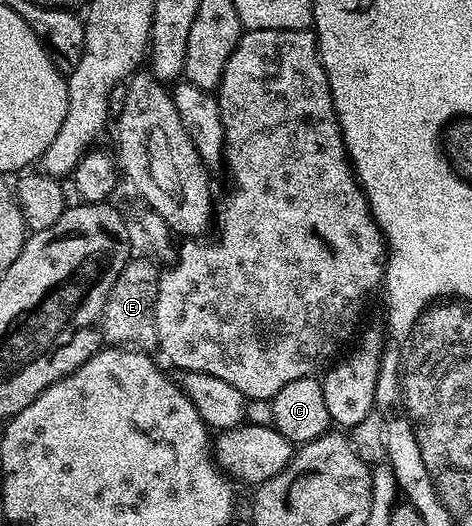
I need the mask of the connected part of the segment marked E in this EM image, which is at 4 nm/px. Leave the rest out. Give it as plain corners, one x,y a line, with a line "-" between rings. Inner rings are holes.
132,256
112,288
104,307
99,326
102,340
111,347
154,350
158,344
158,327
155,323
155,303
158,301
160,268
147,257

